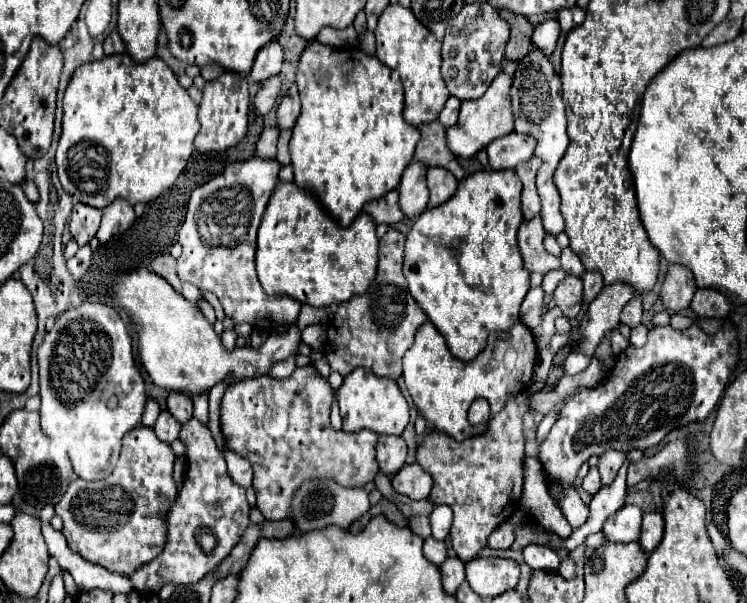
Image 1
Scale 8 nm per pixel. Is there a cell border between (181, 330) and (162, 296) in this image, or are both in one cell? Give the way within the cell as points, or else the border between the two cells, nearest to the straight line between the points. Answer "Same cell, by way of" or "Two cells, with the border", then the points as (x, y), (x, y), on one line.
Same cell, by way of (162, 316)

